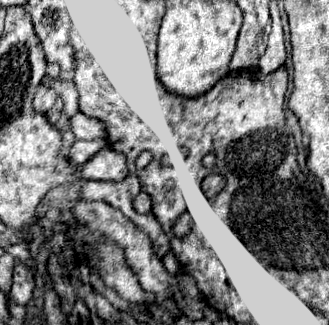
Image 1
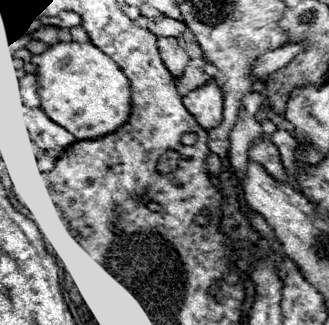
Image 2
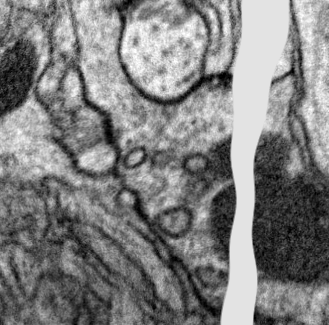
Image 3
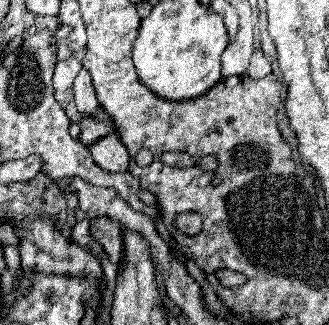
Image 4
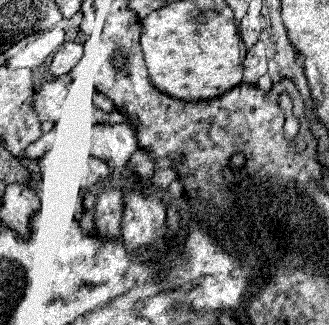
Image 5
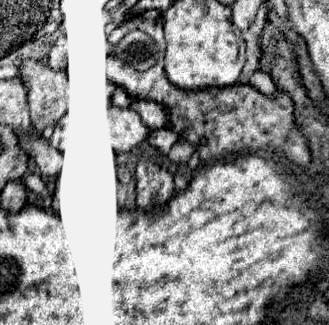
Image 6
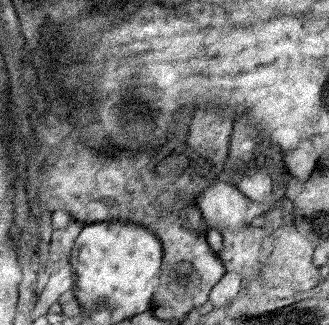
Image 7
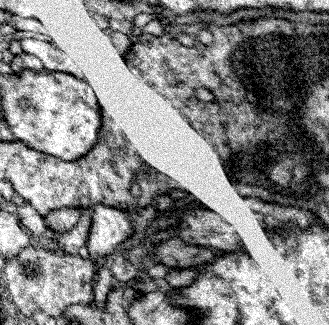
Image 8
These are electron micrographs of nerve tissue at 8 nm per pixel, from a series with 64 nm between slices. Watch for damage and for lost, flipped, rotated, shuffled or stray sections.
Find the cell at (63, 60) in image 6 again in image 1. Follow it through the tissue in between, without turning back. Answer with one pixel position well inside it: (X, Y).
(45, 99)

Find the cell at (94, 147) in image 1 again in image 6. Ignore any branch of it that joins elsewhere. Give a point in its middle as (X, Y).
(50, 94)

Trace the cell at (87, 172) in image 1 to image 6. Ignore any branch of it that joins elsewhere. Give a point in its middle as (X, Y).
(119, 130)

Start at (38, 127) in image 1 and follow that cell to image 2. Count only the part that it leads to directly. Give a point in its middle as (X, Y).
(225, 14)

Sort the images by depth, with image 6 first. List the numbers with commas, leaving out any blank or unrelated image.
6, 7, 5, 8, 2, 4, 3, 1

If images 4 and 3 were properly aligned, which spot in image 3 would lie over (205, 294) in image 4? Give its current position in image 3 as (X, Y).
(187, 294)

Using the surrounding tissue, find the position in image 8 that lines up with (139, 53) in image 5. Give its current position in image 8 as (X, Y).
(43, 153)

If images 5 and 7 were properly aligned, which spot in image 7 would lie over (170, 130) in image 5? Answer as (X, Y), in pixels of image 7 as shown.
(162, 199)

